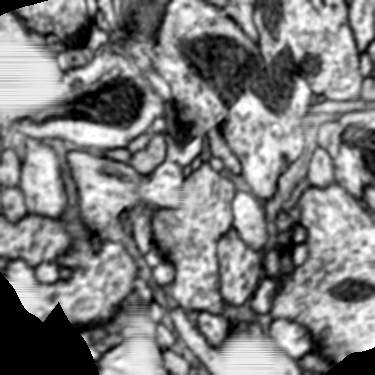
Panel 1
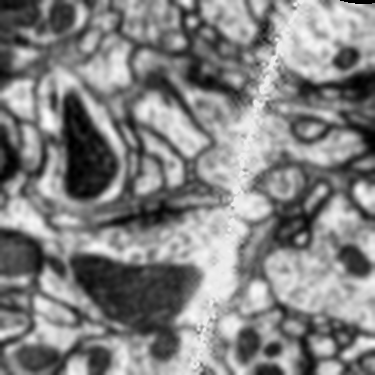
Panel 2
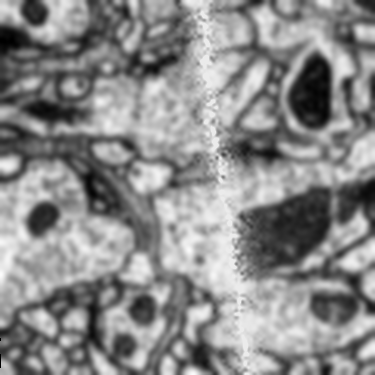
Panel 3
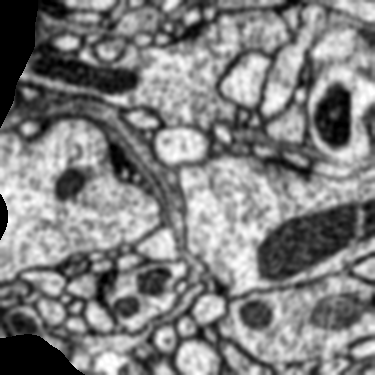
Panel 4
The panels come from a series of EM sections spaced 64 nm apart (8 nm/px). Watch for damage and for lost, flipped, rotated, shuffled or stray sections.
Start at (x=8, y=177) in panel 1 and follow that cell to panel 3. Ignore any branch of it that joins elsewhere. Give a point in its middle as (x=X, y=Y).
(x=285, y=5)

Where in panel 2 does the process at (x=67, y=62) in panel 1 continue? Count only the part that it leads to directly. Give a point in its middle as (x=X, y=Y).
(x=30, y=155)

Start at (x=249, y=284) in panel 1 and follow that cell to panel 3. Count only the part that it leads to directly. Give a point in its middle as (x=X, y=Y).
(x=112, y=154)

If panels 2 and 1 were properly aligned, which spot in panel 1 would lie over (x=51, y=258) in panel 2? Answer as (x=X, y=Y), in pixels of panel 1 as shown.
(x=158, y=30)

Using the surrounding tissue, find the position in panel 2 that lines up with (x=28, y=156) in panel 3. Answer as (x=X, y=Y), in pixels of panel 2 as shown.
(x=355, y=191)

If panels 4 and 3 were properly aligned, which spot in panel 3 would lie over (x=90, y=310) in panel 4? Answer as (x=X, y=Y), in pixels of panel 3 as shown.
(x=92, y=352)

